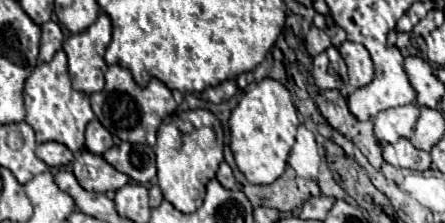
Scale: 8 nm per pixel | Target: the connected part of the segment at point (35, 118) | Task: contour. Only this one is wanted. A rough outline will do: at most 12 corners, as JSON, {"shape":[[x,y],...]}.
{"shape":[[67,55],[39,63],[23,87],[37,143],[85,147],[95,117],[73,91]]}

